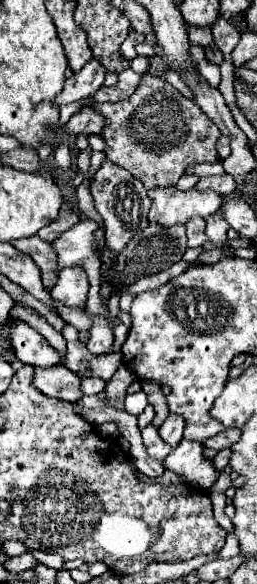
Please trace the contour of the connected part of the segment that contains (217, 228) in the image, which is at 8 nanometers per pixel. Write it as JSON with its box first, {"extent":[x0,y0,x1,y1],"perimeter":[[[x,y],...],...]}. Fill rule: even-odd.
{"extent":[205,212,227,245],"perimeter":[[[215,212],[213,216],[207,218],[207,230],[205,234],[209,236],[209,241],[215,245],[227,245],[227,222],[221,218],[219,212]]]}

